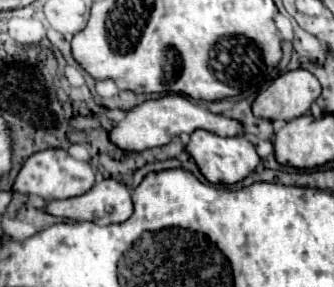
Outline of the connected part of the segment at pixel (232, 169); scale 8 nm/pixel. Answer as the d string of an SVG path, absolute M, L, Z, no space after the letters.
M195 130L191 134L189 144L185 146L189 156L195 160L199 172L211 182L211 184L235 184L249 176L255 166L259 164L259 156L255 152L255 146L245 138L245 136L233 136L233 138L223 138L217 134L211 134L207 130Z

